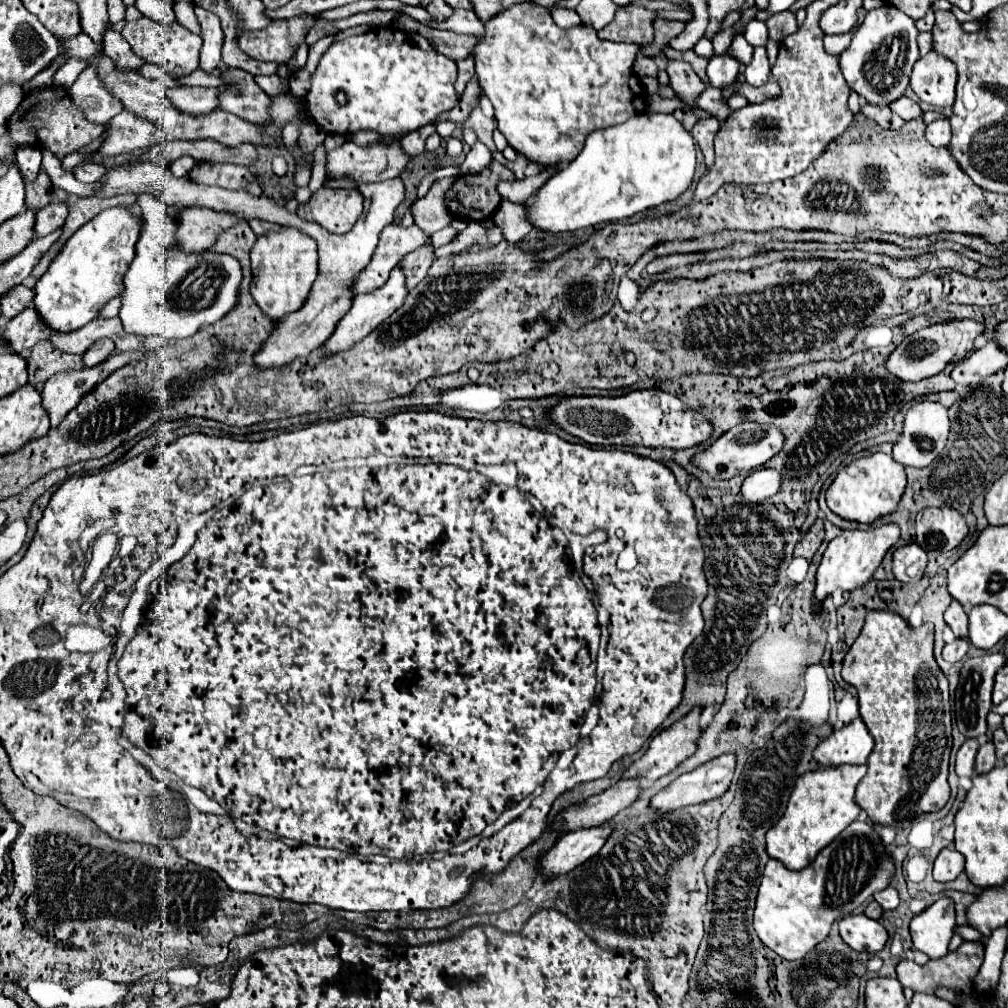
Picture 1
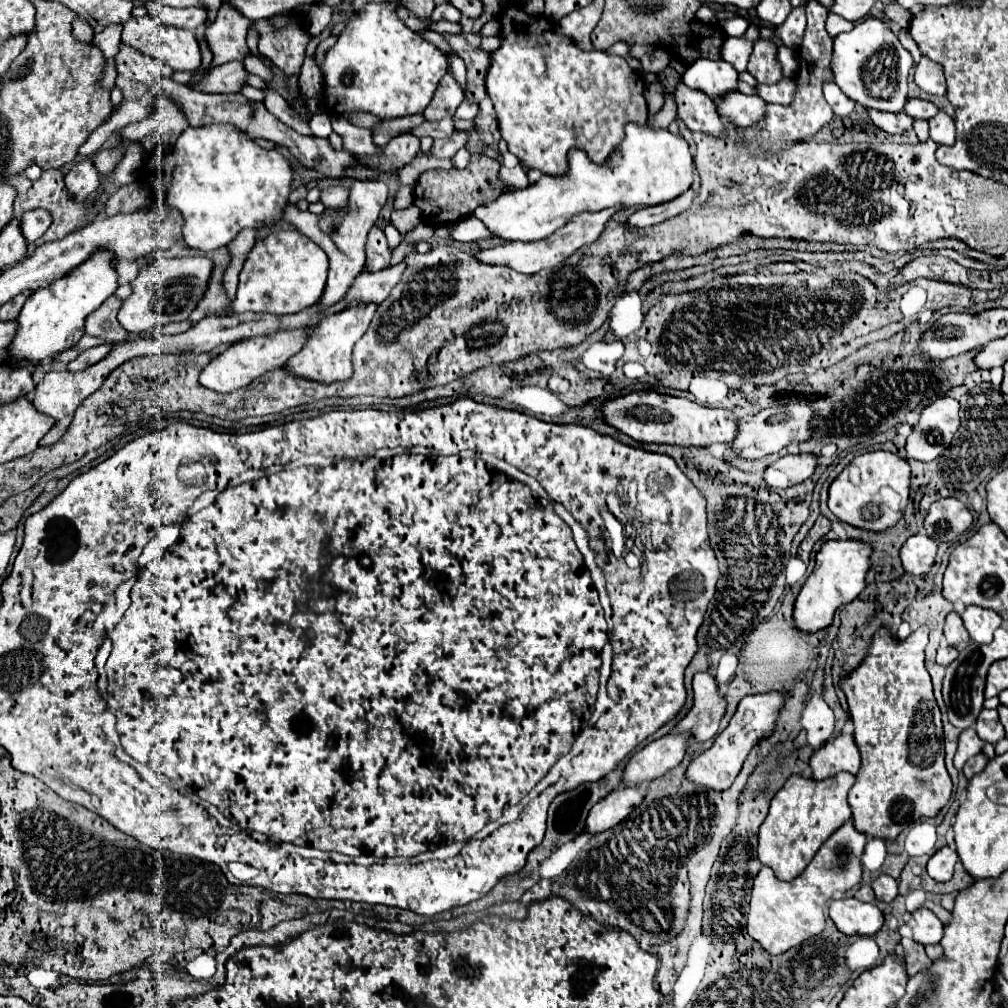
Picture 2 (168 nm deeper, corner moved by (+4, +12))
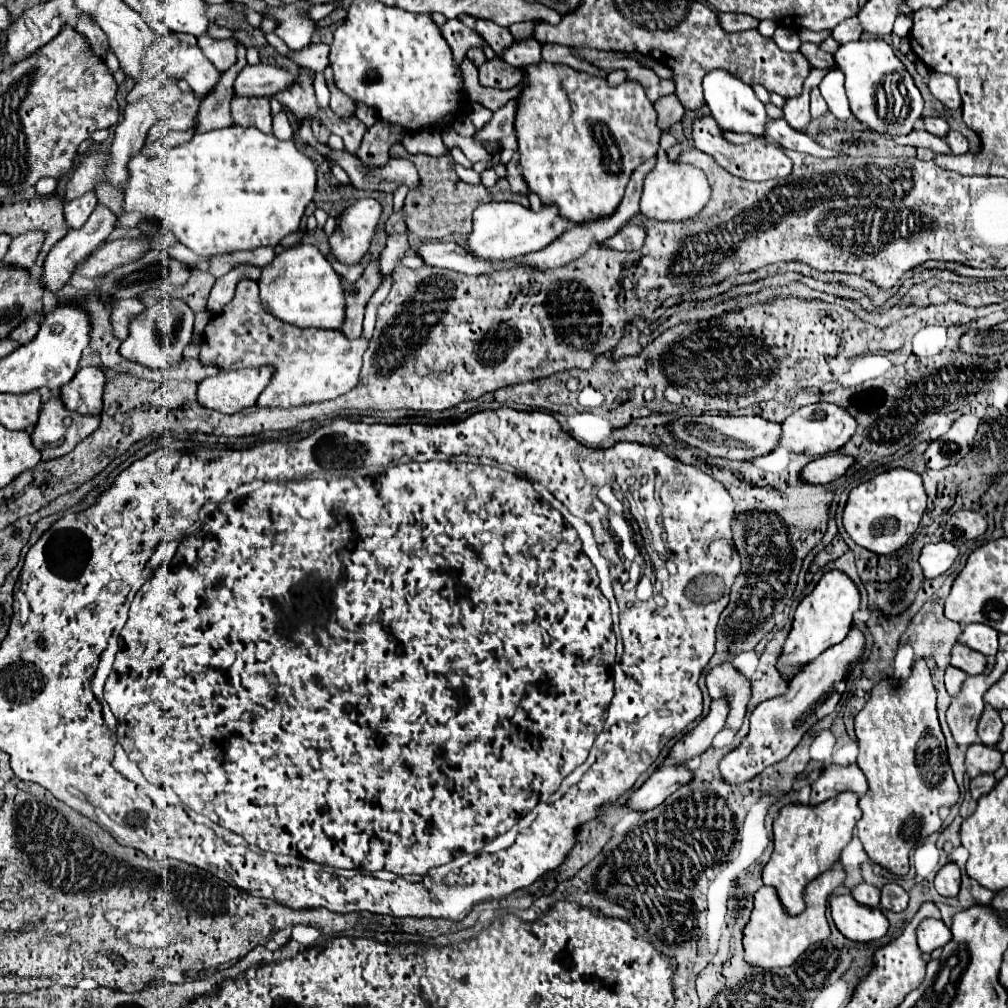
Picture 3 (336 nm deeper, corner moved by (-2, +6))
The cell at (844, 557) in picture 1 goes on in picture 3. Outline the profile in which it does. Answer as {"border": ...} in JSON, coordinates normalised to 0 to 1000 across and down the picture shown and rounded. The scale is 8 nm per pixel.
{"border":[[[833,565],[819,567],[815,575],[810,579],[806,589],[802,589],[788,607],[786,625],[776,641],[776,651],[772,653],[772,667],[778,677],[784,677],[796,661],[810,655],[819,643],[839,633],[839,625],[845,621],[845,609],[853,601],[853,587],[847,577],[835,569]]]}

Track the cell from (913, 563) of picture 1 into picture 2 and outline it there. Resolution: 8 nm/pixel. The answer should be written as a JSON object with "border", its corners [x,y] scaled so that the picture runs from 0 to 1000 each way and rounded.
{"border":[[[917,528],[903,532],[893,544],[893,556],[897,565],[901,569],[921,569],[927,560],[929,544],[931,540]]]}

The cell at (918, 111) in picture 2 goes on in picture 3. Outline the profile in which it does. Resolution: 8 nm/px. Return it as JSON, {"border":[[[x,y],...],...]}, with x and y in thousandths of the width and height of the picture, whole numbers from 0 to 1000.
{"border":[[[917,117],[917,123],[919,123],[919,129],[931,137],[937,137],[942,129],[940,121],[935,119],[935,117]]]}

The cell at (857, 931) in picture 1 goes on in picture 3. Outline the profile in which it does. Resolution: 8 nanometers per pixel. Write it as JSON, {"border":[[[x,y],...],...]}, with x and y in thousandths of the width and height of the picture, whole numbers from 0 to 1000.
{"border":[[[825,889],[823,907],[829,921],[845,935],[873,933],[881,925],[881,911],[873,901],[855,899],[845,889]]]}

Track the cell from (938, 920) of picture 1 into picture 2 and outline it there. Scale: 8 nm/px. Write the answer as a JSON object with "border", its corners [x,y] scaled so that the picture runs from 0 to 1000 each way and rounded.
{"border":[[[911,901],[903,907],[901,919],[907,925],[907,933],[913,937],[931,937],[935,931],[935,915],[921,901]]]}

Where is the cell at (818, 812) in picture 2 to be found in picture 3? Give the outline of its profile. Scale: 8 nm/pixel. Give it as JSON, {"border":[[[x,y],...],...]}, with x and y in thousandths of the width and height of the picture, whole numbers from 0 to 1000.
{"border":[[[835,786],[813,800],[778,800],[768,813],[768,845],[764,855],[756,863],[760,879],[766,879],[772,885],[776,901],[782,909],[792,909],[800,903],[798,883],[802,875],[821,865],[833,851],[835,841],[845,833],[849,815],[855,812],[851,802],[851,790]]]}

